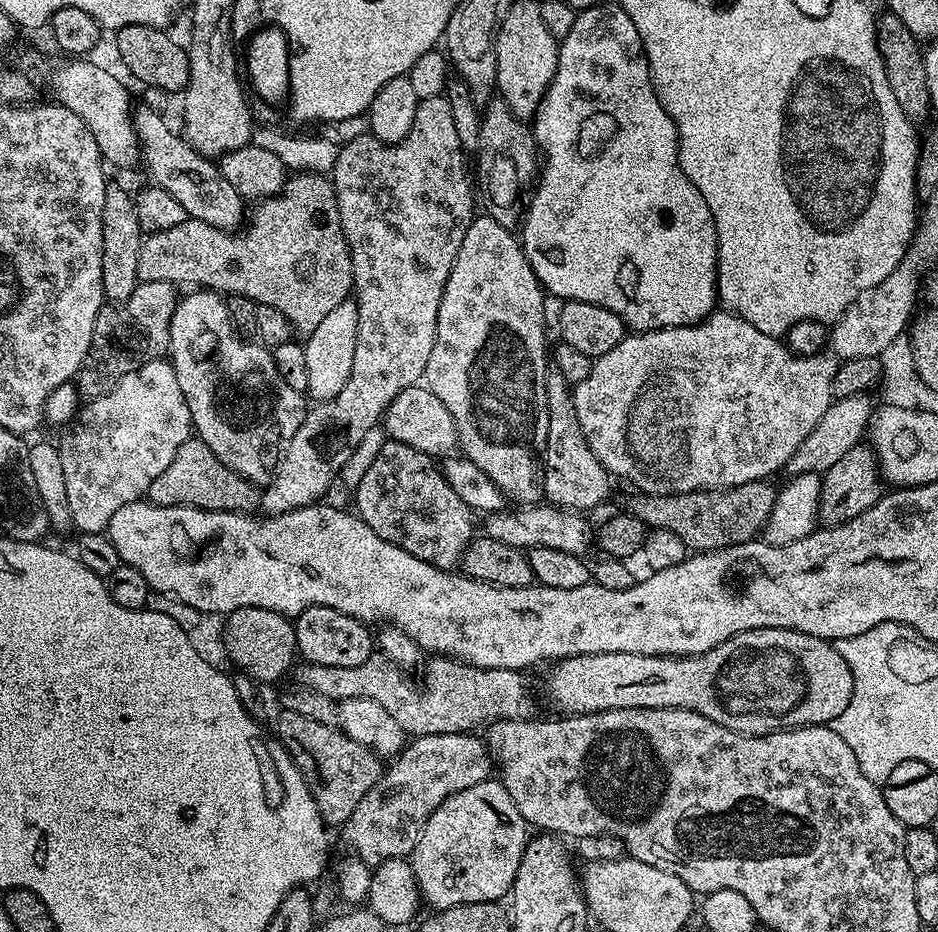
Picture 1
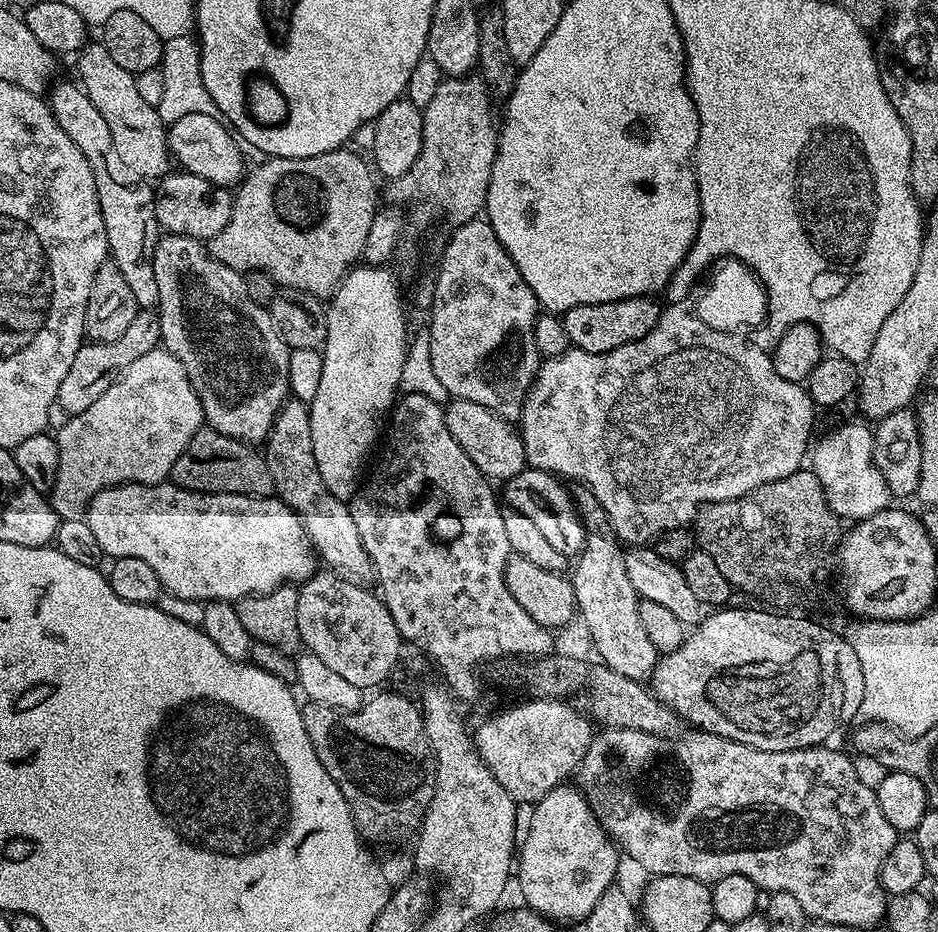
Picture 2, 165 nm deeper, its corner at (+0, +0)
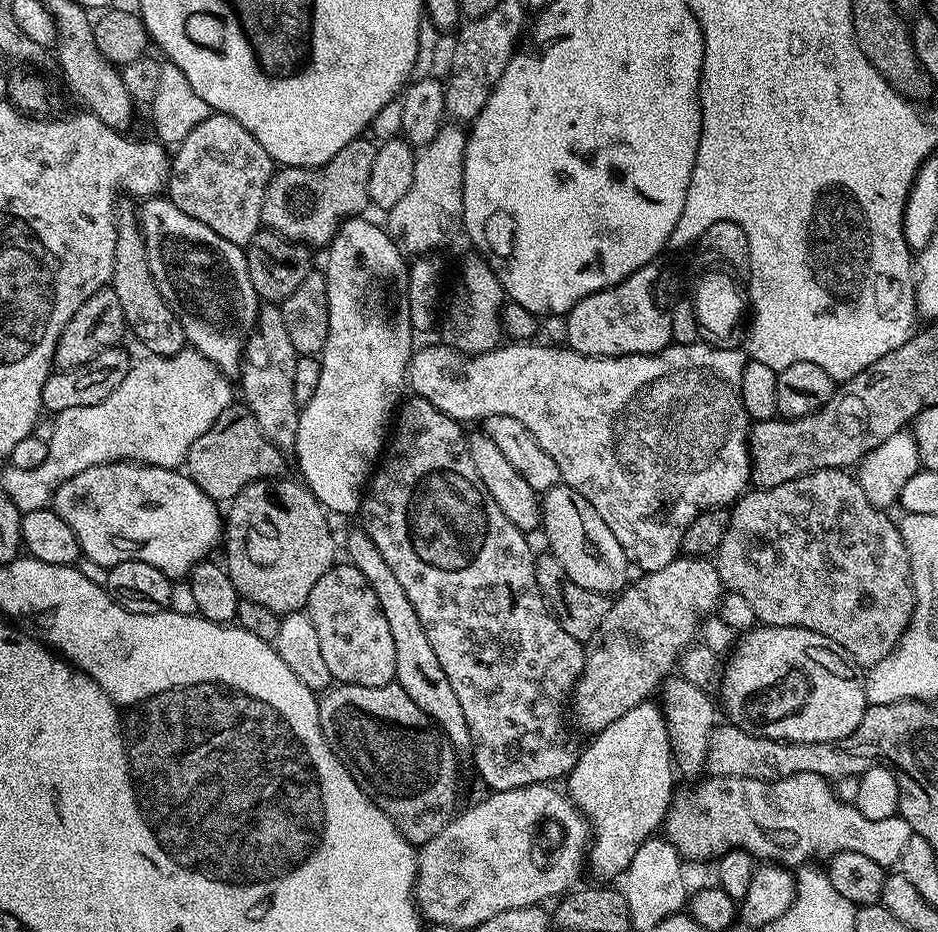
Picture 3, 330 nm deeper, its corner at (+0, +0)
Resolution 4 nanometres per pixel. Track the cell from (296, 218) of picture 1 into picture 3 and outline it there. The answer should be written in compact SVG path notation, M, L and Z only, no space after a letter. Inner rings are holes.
M361 138L342 146L342 150L338 150L338 154L334 154L334 158L330 158L330 162L326 162L322 168L281 167L273 171L264 195L264 205L260 211L261 225L265 229L280 233L288 241L296 241L316 250L331 244L345 218L363 213L365 211L363 208L369 207L368 183L370 170L374 170L376 150L377 145L371 139Z

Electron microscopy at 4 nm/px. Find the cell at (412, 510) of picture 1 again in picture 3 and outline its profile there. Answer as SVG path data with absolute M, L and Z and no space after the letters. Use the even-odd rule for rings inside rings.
M412 394L399 405L394 416L394 427L390 432L390 439L386 444L386 451L367 485L366 491L360 501L359 519L362 518L362 527L370 534L374 546L378 546L378 554L386 558L390 570L398 577L402 590L406 590L406 598L410 598L414 610L418 613L418 622L422 622L422 630L426 630L426 638L430 638L430 646L442 665L442 674L450 681L454 694L458 694L458 702L462 705L462 715L466 718L466 726L470 730L470 753L476 763L476 772L484 779L484 784L492 792L505 792L531 784L546 784L556 782L556 779L567 777L574 770L582 751L581 741L576 741L568 733L564 725L564 716L560 711L566 708L570 697L580 681L584 672L585 645L579 640L570 638L566 630L562 630L559 620L552 615L548 603L542 598L536 581L536 556L528 545L529 537L520 532L498 510L498 502L490 498L490 490L478 478L478 470L474 470L474 462L470 459L468 449L468 436L463 432L461 421L451 420L438 406L426 402L426 398Z

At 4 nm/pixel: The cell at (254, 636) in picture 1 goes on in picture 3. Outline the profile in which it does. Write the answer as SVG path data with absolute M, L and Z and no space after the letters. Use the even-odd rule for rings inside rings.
M284 479L250 482L250 486L246 486L238 495L227 501L226 511L222 516L224 522L222 552L224 548L225 560L223 563L226 565L229 578L243 599L264 606L279 617L304 610L315 582L338 560L336 557L338 540L332 537L332 528L328 525L329 513L299 479L296 479L297 481Z

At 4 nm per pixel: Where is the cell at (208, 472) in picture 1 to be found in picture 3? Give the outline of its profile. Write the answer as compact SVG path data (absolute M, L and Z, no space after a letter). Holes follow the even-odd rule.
M233 402L218 418L214 426L190 446L186 474L211 500L227 502L238 495L250 482L279 477L284 468L285 453L267 440L255 421L254 414L243 402Z

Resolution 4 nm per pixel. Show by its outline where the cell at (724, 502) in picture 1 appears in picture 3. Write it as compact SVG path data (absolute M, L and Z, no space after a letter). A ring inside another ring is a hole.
M842 468L811 472L782 486L745 491L731 505L726 536L714 553L720 583L750 602L761 625L814 630L843 648L857 665L882 662L896 649L916 604L906 546L897 521L888 515L866 498L859 479Z

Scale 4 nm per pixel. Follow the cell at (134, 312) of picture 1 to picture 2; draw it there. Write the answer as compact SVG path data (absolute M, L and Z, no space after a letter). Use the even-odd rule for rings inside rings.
M141 310L137 312L134 322L119 338L112 342L85 342L80 345L78 354L74 354L74 362L70 366L66 378L62 378L62 386L58 386L55 407L64 411L65 417L82 414L82 410L94 402L129 368L133 362L138 362L142 354L150 354L150 350L161 347L160 318L155 311Z

